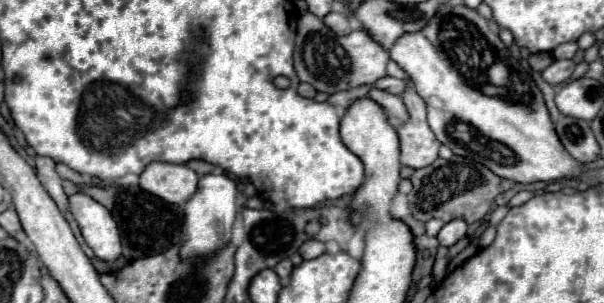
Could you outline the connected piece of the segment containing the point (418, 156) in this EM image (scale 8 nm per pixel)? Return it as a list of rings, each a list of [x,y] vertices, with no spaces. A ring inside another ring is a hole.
[[[412,87],[404,91],[402,101],[410,111],[410,119],[402,127],[398,127],[400,153],[402,153],[400,163],[412,169],[428,167],[438,159],[440,143],[426,123],[426,105]]]

